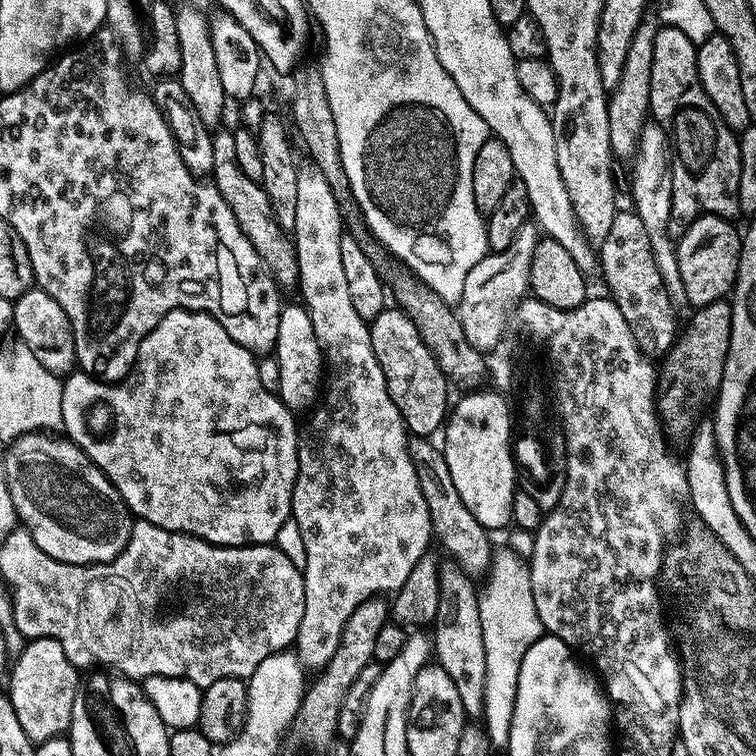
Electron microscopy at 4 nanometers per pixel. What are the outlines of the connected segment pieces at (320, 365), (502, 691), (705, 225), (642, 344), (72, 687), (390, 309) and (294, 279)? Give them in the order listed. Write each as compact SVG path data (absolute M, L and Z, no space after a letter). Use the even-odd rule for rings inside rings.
M285 303L281 307L274 355L278 362L278 378L280 379L278 395L280 400L293 414L301 414L300 412L304 411L307 413L321 399L326 365L324 354L318 346L318 338L314 338L314 322L310 322L310 314L303 303Z
M507 546L501 548L501 552L499 549L499 551L493 555L492 561L486 571L486 578L488 578L488 581L485 582L484 588L482 584L482 587L478 592L480 597L480 617L482 618L482 642L486 646L486 694L484 695L484 715L482 717L482 727L484 731L488 733L493 749L496 750L504 750L508 747L508 739L510 738L510 722L512 721L512 715L514 714L514 702L516 701L516 695L518 694L518 670L522 666L522 658L526 658L526 650L530 650L530 646L534 646L534 642L538 642L541 636L545 635L542 622L538 618L538 606L534 606L531 567L529 567L526 563L525 557L522 557L518 553L512 551L511 548Z
M702 215L689 224L684 235L675 245L678 271L682 286L685 287L684 300L692 303L693 309L710 306L710 302L725 299L736 286L736 275L740 269L741 233L731 219L723 216Z
M617 211L606 238L598 246L598 255L600 272L608 283L607 291L618 310L622 310L622 318L626 318L626 326L630 326L634 342L645 356L663 357L672 349L678 335L676 312L672 309L674 301L668 296L651 250L650 239L647 238L646 229L642 226L642 219L636 216L635 211Z
M54 638L28 640L11 661L12 677L6 695L18 714L18 723L26 730L26 738L33 742L64 736L71 729L74 698L82 683L81 673L66 658L66 650Z
M388 306L382 314L378 314L378 318L370 321L368 333L374 346L374 358L378 358L378 366L382 366L390 398L394 406L398 406L398 414L402 414L405 429L414 436L435 437L435 432L437 435L443 429L450 411L450 382L442 374L426 342L422 342L418 326L414 326L399 307Z
M217 131L212 138L214 166L210 173L211 183L216 185L218 194L222 194L226 206L230 206L242 234L246 234L246 238L254 246L254 250L260 256L260 261L268 269L273 280L281 289L295 289L300 278L300 267L296 261L296 245L293 237L276 220L268 196L259 183L246 178L246 174L242 174L242 166L238 166L238 158L234 154L232 132L224 131Z

